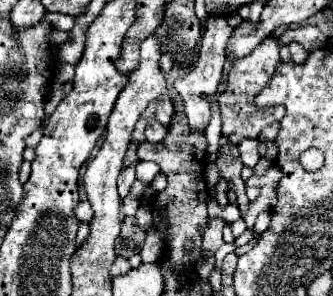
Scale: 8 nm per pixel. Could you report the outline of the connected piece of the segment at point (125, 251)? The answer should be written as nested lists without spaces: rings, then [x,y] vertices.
[[[124,217],[122,221],[122,231],[116,237],[116,253],[124,259],[128,259],[134,253],[140,253],[144,245],[146,233],[140,229],[138,221],[134,217]]]

